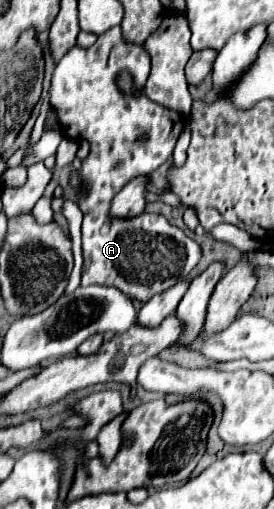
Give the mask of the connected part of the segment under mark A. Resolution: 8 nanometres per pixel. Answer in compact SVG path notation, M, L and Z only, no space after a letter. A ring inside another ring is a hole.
M113 27L107 33L99 35L95 45L89 49L73 47L69 49L59 65L55 67L53 79L51 79L51 107L57 111L57 119L61 123L63 135L71 139L87 139L91 145L89 155L81 161L79 171L71 171L71 187L79 193L79 209L83 211L83 271L81 271L81 285L113 285L121 289L123 293L131 295L139 301L149 301L153 295L163 293L183 281L199 263L203 251L201 247L183 233L177 225L169 223L167 217L157 213L141 213L139 217L121 219L109 213L111 199L123 185L127 185L131 179L153 173L159 165L163 165L175 147L175 141L185 127L185 119L181 113L175 113L173 109L165 109L163 105L155 105L145 93L145 81L149 77L149 55L141 45L127 45L121 35L121 27ZM121 71L129 71L137 91L135 93L123 93L117 85L117 75ZM147 133L147 141L139 141L139 137Z

